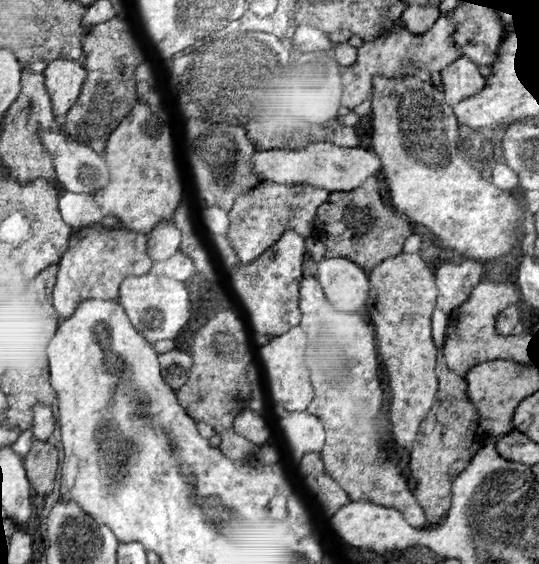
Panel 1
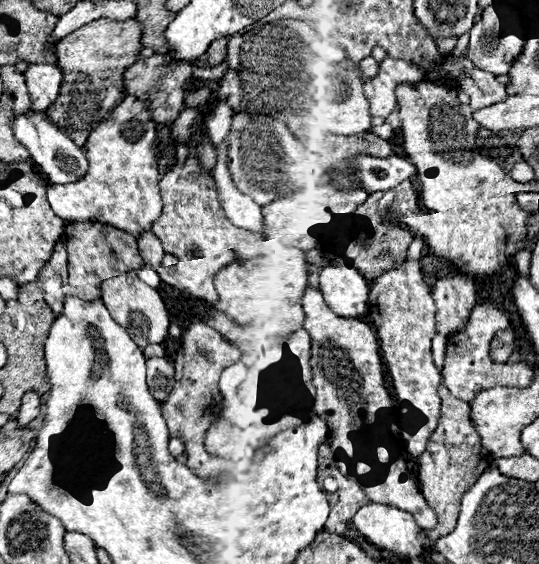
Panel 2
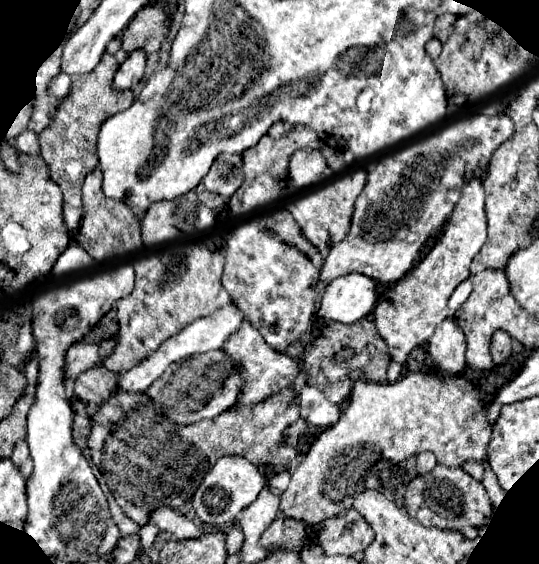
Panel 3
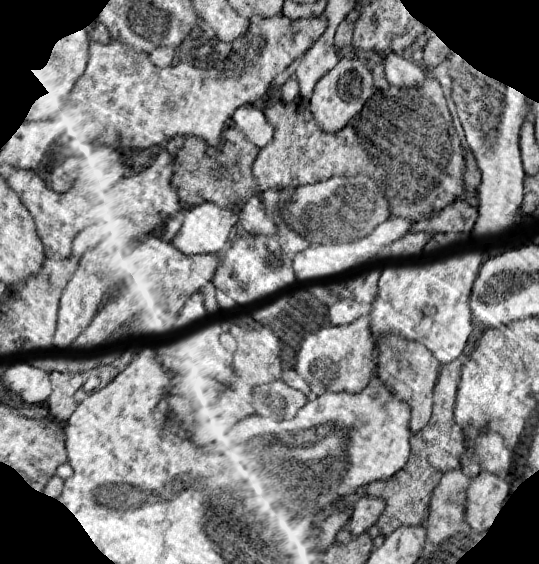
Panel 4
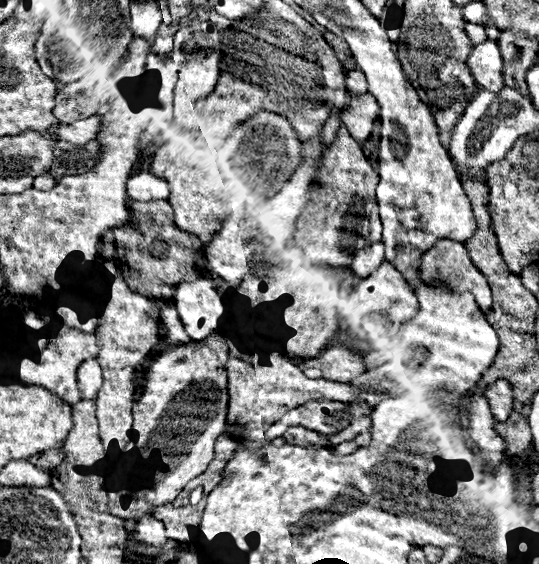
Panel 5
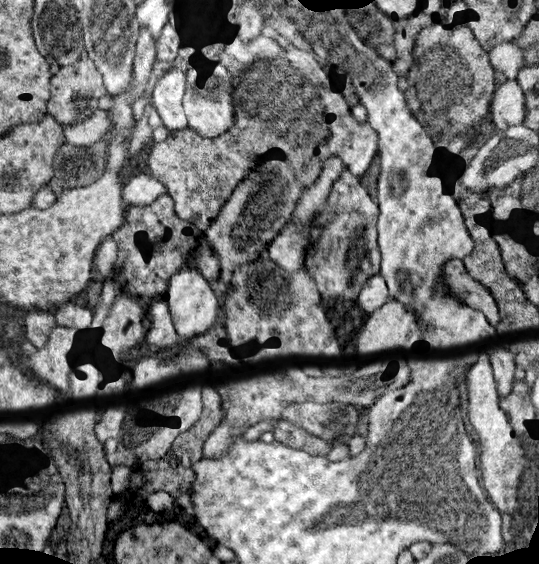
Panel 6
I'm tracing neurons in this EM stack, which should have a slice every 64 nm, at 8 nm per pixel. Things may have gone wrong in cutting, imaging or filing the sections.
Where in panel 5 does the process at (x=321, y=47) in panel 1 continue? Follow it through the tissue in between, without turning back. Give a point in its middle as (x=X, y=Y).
(x=233, y=4)

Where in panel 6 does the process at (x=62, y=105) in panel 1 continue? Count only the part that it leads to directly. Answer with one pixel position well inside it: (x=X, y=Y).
(x=508, y=108)

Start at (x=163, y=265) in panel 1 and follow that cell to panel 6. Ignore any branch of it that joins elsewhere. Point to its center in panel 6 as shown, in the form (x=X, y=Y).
(x=375, y=291)

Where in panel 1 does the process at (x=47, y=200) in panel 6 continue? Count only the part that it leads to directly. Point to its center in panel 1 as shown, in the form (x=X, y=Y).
(x=501, y=178)

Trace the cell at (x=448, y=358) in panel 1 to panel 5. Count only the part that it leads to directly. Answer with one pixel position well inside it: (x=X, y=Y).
(x=56, y=370)

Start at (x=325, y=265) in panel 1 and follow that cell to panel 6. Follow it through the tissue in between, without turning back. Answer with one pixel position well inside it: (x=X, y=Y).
(x=193, y=307)

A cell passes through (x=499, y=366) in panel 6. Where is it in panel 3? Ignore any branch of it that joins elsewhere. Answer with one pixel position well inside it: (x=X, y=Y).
(x=129, y=73)

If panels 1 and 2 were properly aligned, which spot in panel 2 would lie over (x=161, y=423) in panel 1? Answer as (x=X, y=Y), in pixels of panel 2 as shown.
(x=136, y=427)

